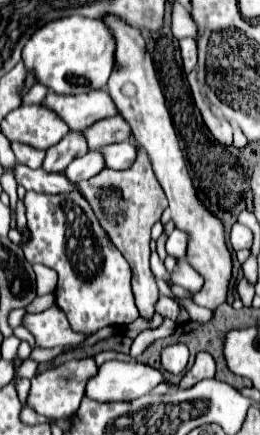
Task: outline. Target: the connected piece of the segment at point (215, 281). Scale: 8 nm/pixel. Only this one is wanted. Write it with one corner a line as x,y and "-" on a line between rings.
107,16
103,22
115,34
115,42
117,42
115,58
121,66
117,72
111,74
111,78
107,82
107,92
111,94
117,108
121,110
121,116
131,124
131,130
133,130
133,136
137,140
139,148
149,154
153,172
167,194
169,210
171,210
175,226
189,232
189,236
191,236
189,248
187,248
187,260
205,278
203,288
197,294
193,294
193,302
197,306
217,308
219,304
223,304
227,300
227,290
229,290
231,272
233,272
233,258
231,258
231,250
227,244
223,220
217,218
197,196
197,190
189,176
187,162
179,148
179,140
177,140
177,134
175,134
175,128
173,128
173,122
171,122
171,116
169,116
169,110
165,104
161,84
157,80
153,60
145,48
143,36
135,28
125,26
125,22
119,18

